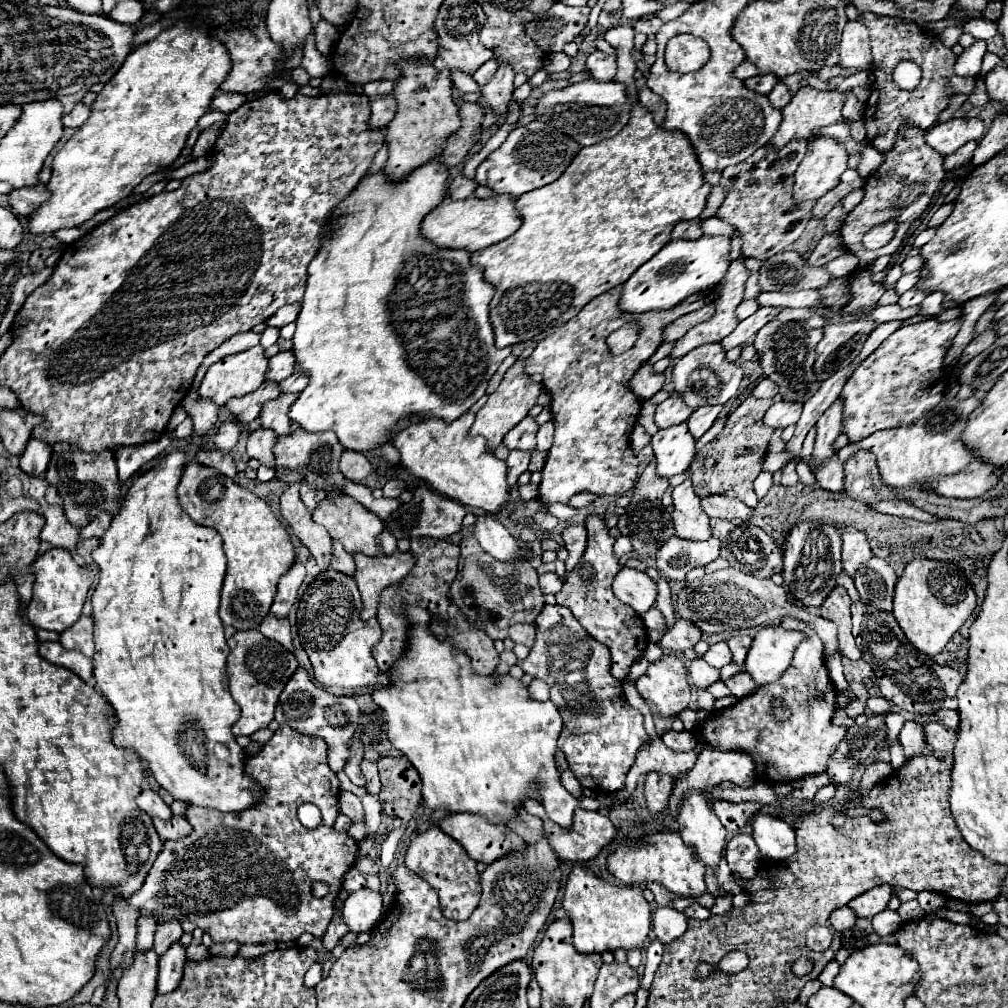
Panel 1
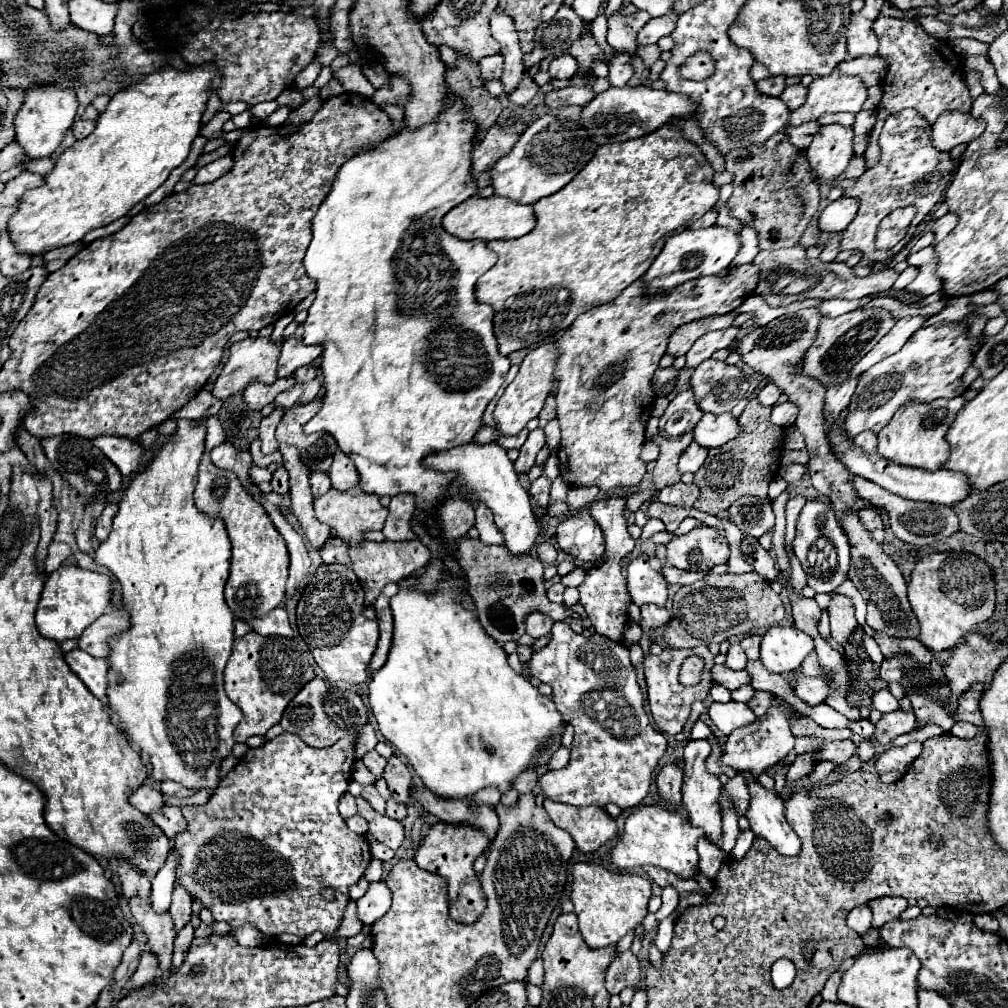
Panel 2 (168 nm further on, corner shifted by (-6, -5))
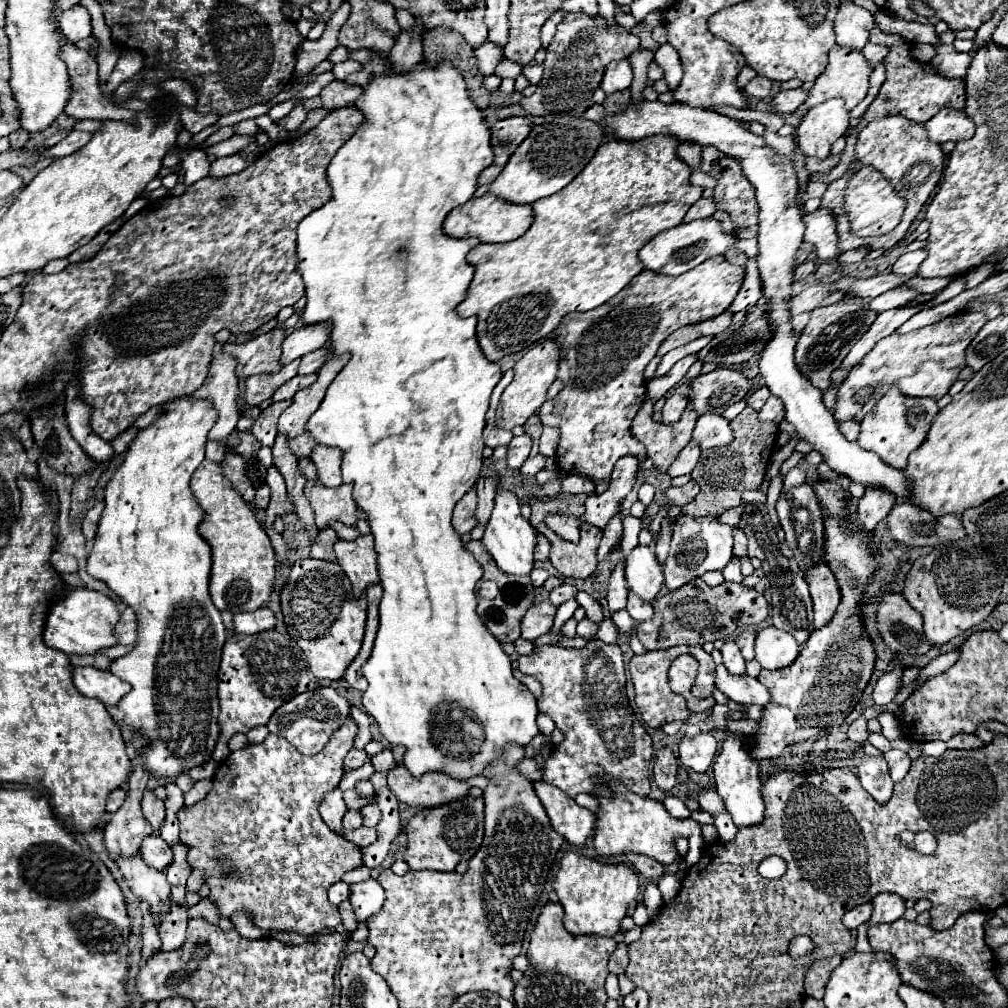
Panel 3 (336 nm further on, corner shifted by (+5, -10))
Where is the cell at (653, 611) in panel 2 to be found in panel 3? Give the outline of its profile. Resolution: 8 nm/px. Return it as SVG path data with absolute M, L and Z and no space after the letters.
M629 593L627 611L629 611L629 615L631 615L637 623L653 617L653 605L649 605L649 603L645 603L645 601L637 599L637 595L633 595L633 593Z

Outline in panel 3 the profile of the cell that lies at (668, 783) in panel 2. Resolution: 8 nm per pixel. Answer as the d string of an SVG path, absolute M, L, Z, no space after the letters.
M661 749L655 755L655 765L653 765L653 779L655 785L661 791L671 791L675 787L675 775L677 775L677 759L671 749Z

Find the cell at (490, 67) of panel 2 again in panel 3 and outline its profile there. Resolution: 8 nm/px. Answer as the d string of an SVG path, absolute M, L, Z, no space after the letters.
M485 41L481 47L475 49L475 57L479 61L479 73L483 77L489 77L495 73L495 67L503 59L503 53L497 51L497 47L493 47L493 43Z

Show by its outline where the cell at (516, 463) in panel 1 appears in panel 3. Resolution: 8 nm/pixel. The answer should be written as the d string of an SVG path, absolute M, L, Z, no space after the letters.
M523 433L521 437L513 437L513 441L509 443L509 453L507 453L507 465L511 469L519 469L525 459L529 457L531 451L531 437L527 433Z

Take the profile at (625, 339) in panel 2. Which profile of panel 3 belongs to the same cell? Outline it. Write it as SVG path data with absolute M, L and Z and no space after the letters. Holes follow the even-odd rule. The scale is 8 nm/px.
M725 257L707 259L705 263L701 263L701 267L695 267L693 271L681 277L663 277L645 269L607 303L585 313L571 313L569 317L563 317L563 321L555 329L557 335L555 343L561 349L557 379L563 381L563 389L555 399L545 401L539 411L543 425L559 427L559 447L555 459L561 473L581 475L599 483L603 479L609 479L617 459L621 459L623 455L633 455L637 457L639 463L647 457L645 445L633 439L629 433L631 421L645 401L647 389L645 389L643 371L647 363L655 357L659 345L679 327L701 323L721 315L733 303L735 295L743 285L743 279L745 279L745 269L731 265ZM565 361L567 361L567 373L565 373ZM555 405L563 405L563 411L553 413Z

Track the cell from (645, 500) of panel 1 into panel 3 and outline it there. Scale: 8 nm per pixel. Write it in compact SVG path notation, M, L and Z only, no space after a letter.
M645 399L643 407L633 419L631 433L637 441L641 441L647 447L647 457L653 461L655 469L663 475L679 455L679 451L691 441L691 431L697 421L697 413L685 409L683 417L679 423L673 425L663 425L655 423L651 419L651 413L654 413L653 406L655 401Z

